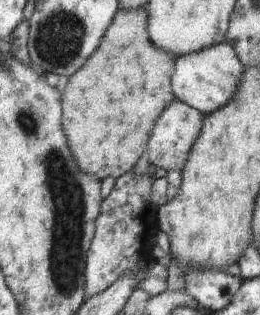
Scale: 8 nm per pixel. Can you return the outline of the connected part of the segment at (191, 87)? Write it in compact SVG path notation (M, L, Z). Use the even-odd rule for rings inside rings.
M218 43L201 51L190 53L175 59L175 65L172 75L172 90L174 96L179 101L186 103L188 106L199 110L204 116L209 115L214 110L222 108L228 104L230 96L234 96L239 86L238 80L243 80L244 66L237 57L236 51L228 43Z

